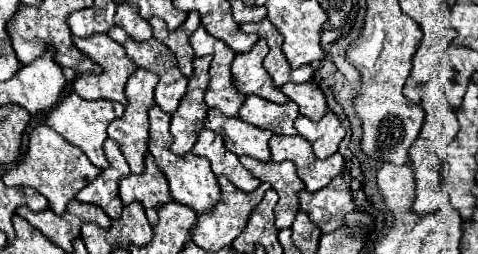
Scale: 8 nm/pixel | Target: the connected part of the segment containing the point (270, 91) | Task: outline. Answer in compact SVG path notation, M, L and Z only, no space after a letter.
M260 38L250 52L236 54L236 58L232 60L234 86L244 96L256 94L256 96L272 100L276 104L284 104L284 102L288 102L288 98L272 84L270 76L262 68L262 60L266 54L268 54L268 46L266 46L264 38Z

